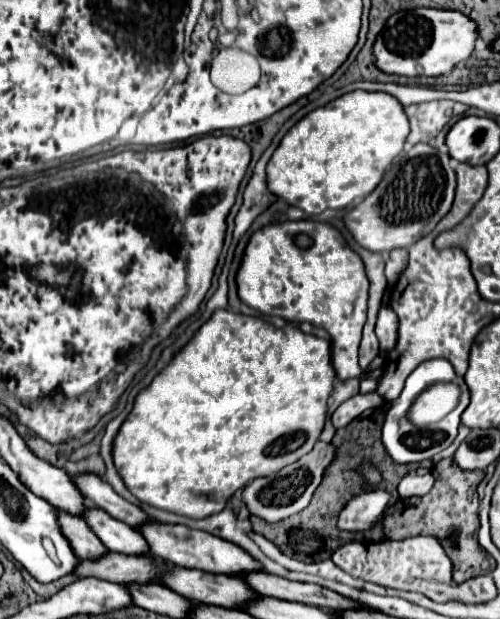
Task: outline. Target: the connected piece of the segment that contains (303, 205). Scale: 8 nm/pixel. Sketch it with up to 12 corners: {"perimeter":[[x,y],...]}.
{"perimeter":[[392,95],[302,117],[266,167],[308,215],[360,203],[402,151]]}

